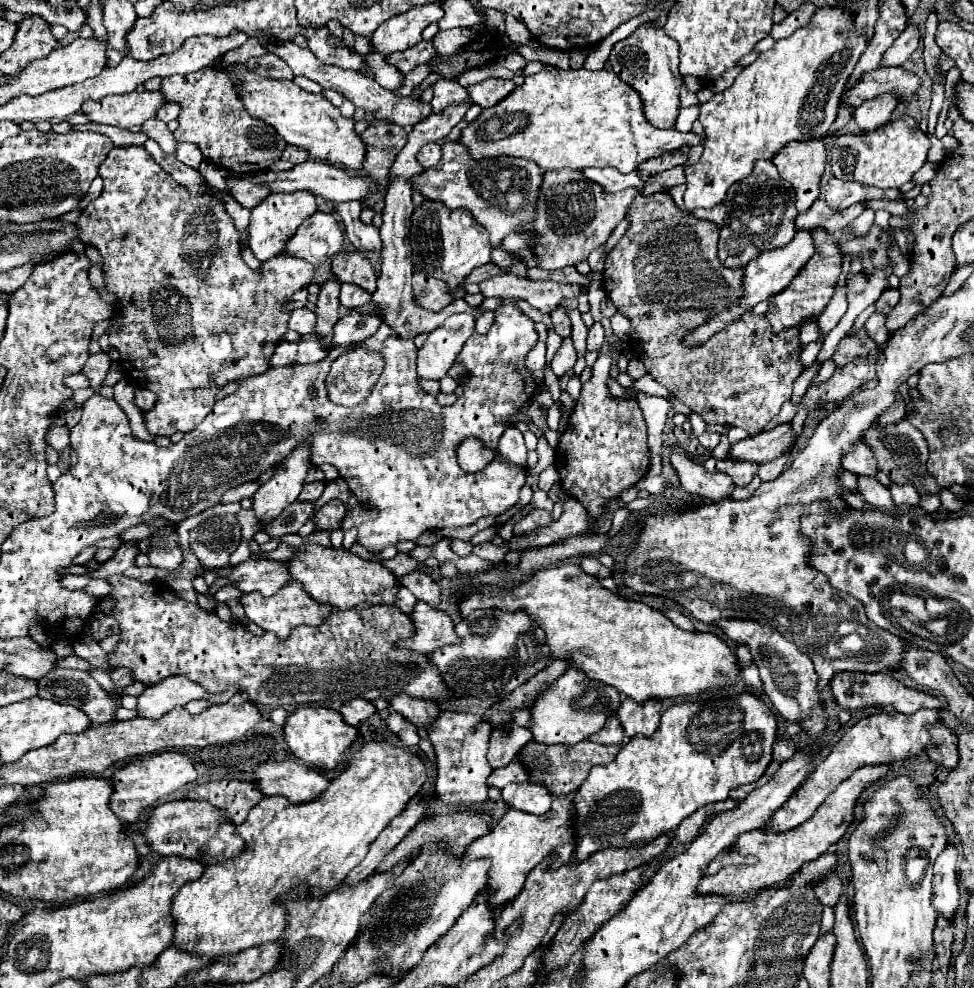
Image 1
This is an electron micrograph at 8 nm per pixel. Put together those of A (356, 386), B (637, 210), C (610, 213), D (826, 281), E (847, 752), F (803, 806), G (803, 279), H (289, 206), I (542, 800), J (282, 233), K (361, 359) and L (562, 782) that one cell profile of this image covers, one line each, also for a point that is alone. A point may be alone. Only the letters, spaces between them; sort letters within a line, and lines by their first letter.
A K
B
C
D G
E F
H J
I
L

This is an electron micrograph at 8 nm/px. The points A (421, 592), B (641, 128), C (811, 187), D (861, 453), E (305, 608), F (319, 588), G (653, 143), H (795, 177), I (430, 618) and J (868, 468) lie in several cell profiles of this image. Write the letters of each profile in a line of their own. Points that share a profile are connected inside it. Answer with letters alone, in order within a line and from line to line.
A
B G
C H
D J
E
F
I

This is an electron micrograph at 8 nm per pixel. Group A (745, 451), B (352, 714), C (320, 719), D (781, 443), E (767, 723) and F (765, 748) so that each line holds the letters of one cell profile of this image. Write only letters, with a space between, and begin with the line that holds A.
A D
B
C
E F

